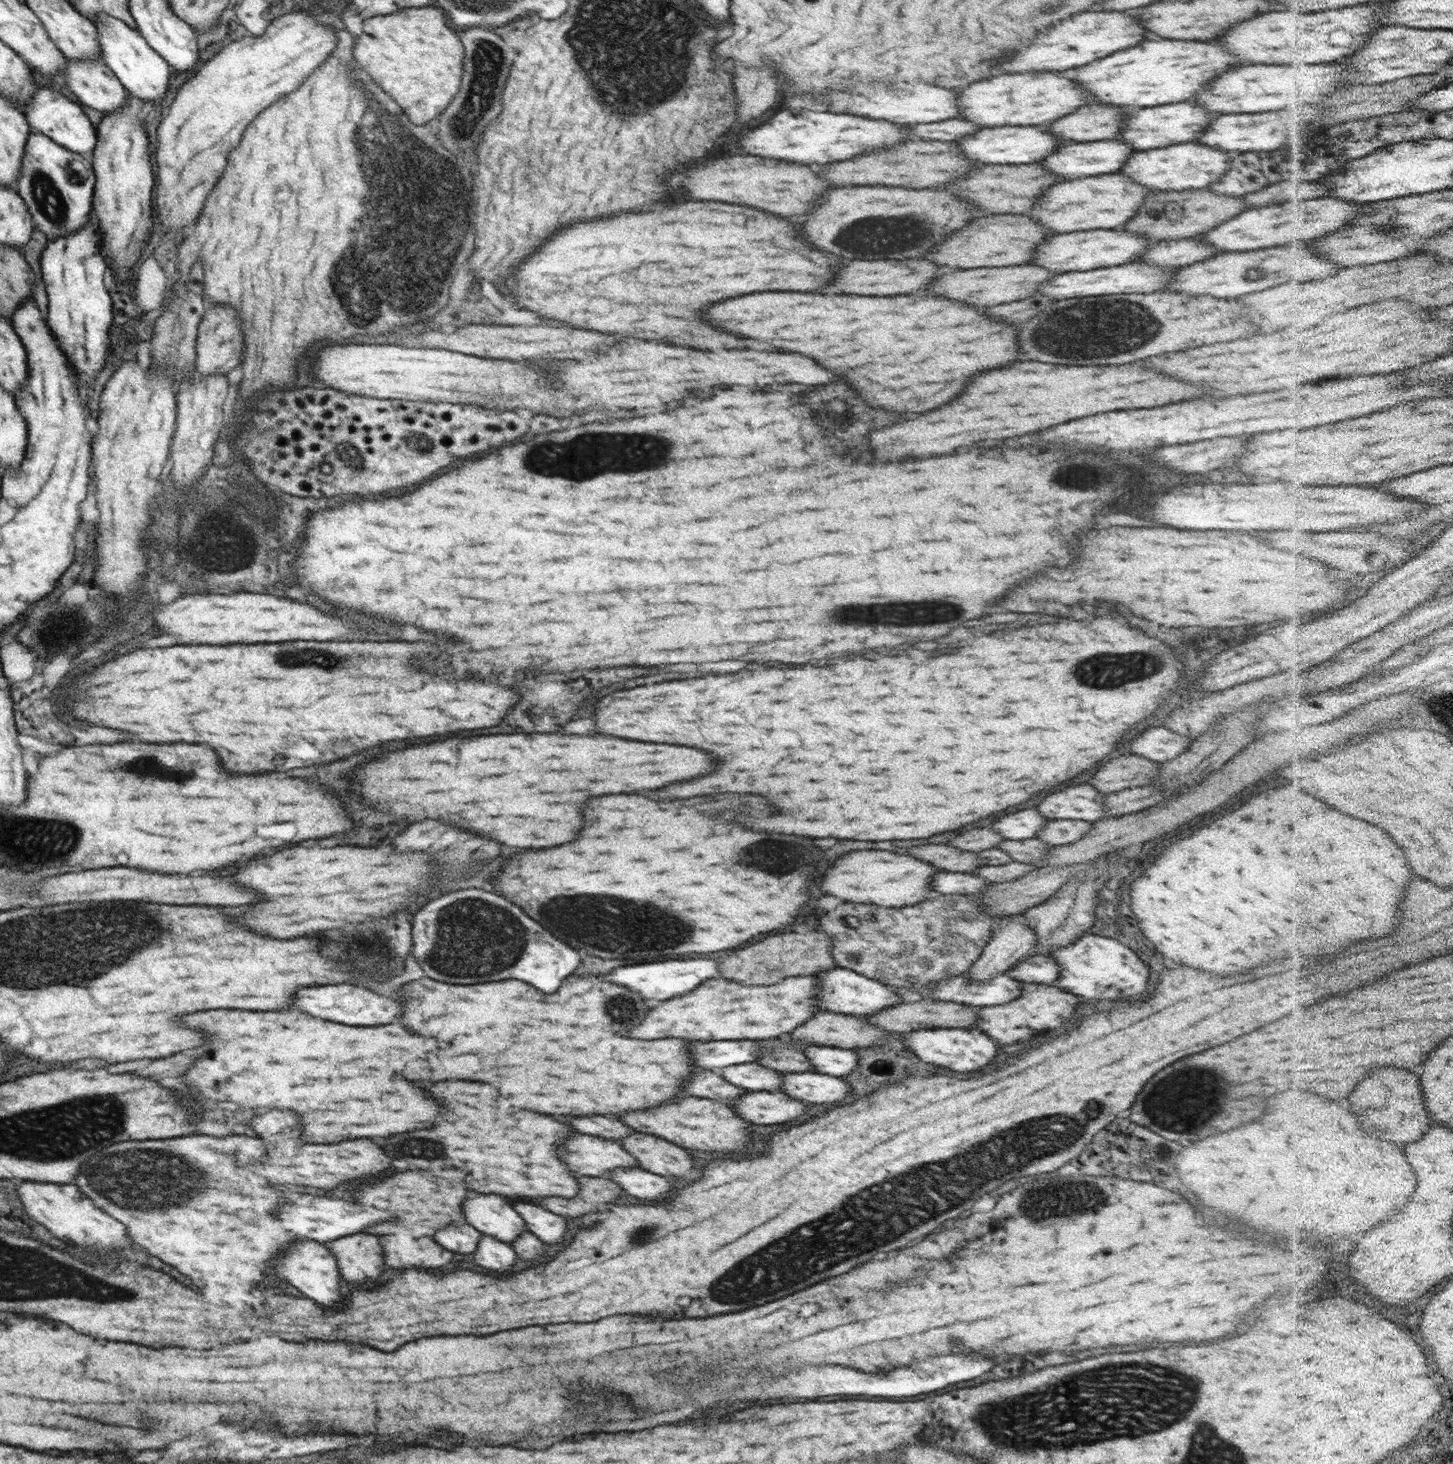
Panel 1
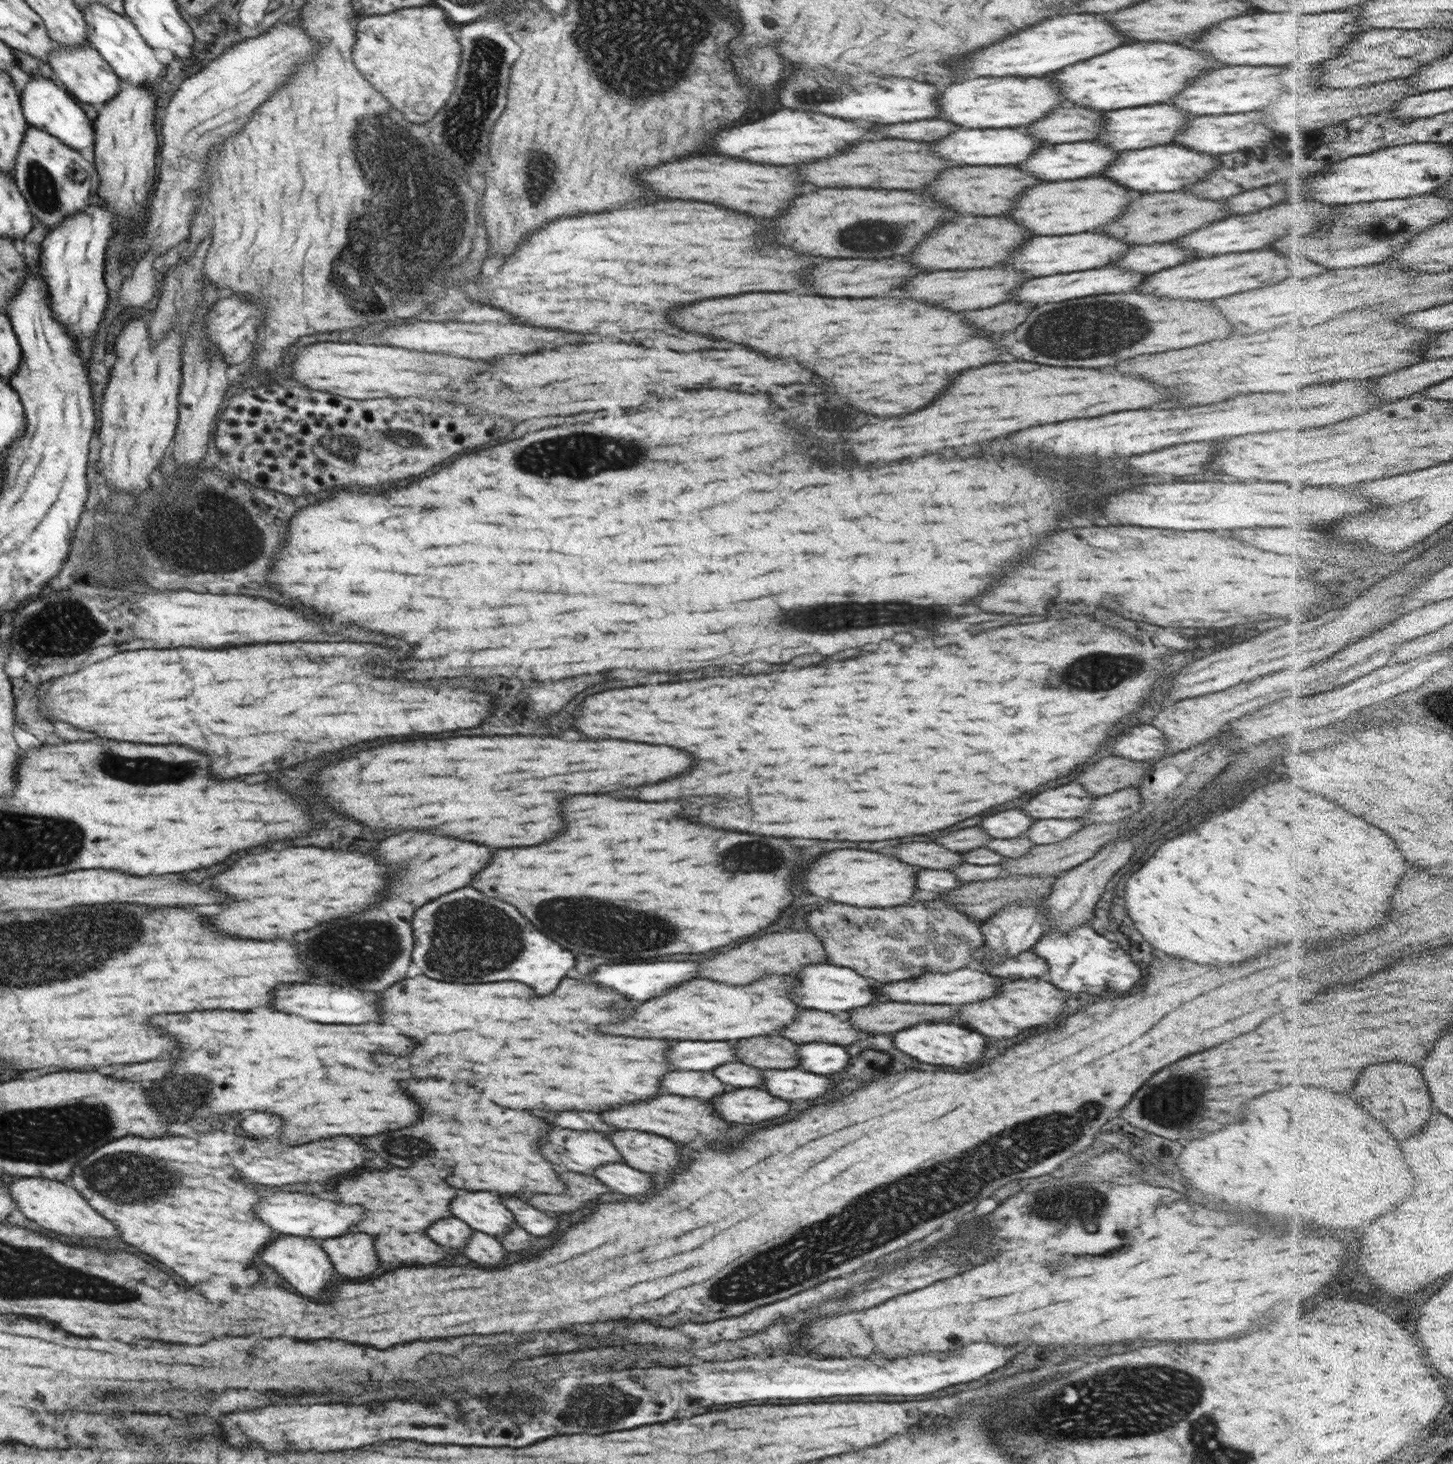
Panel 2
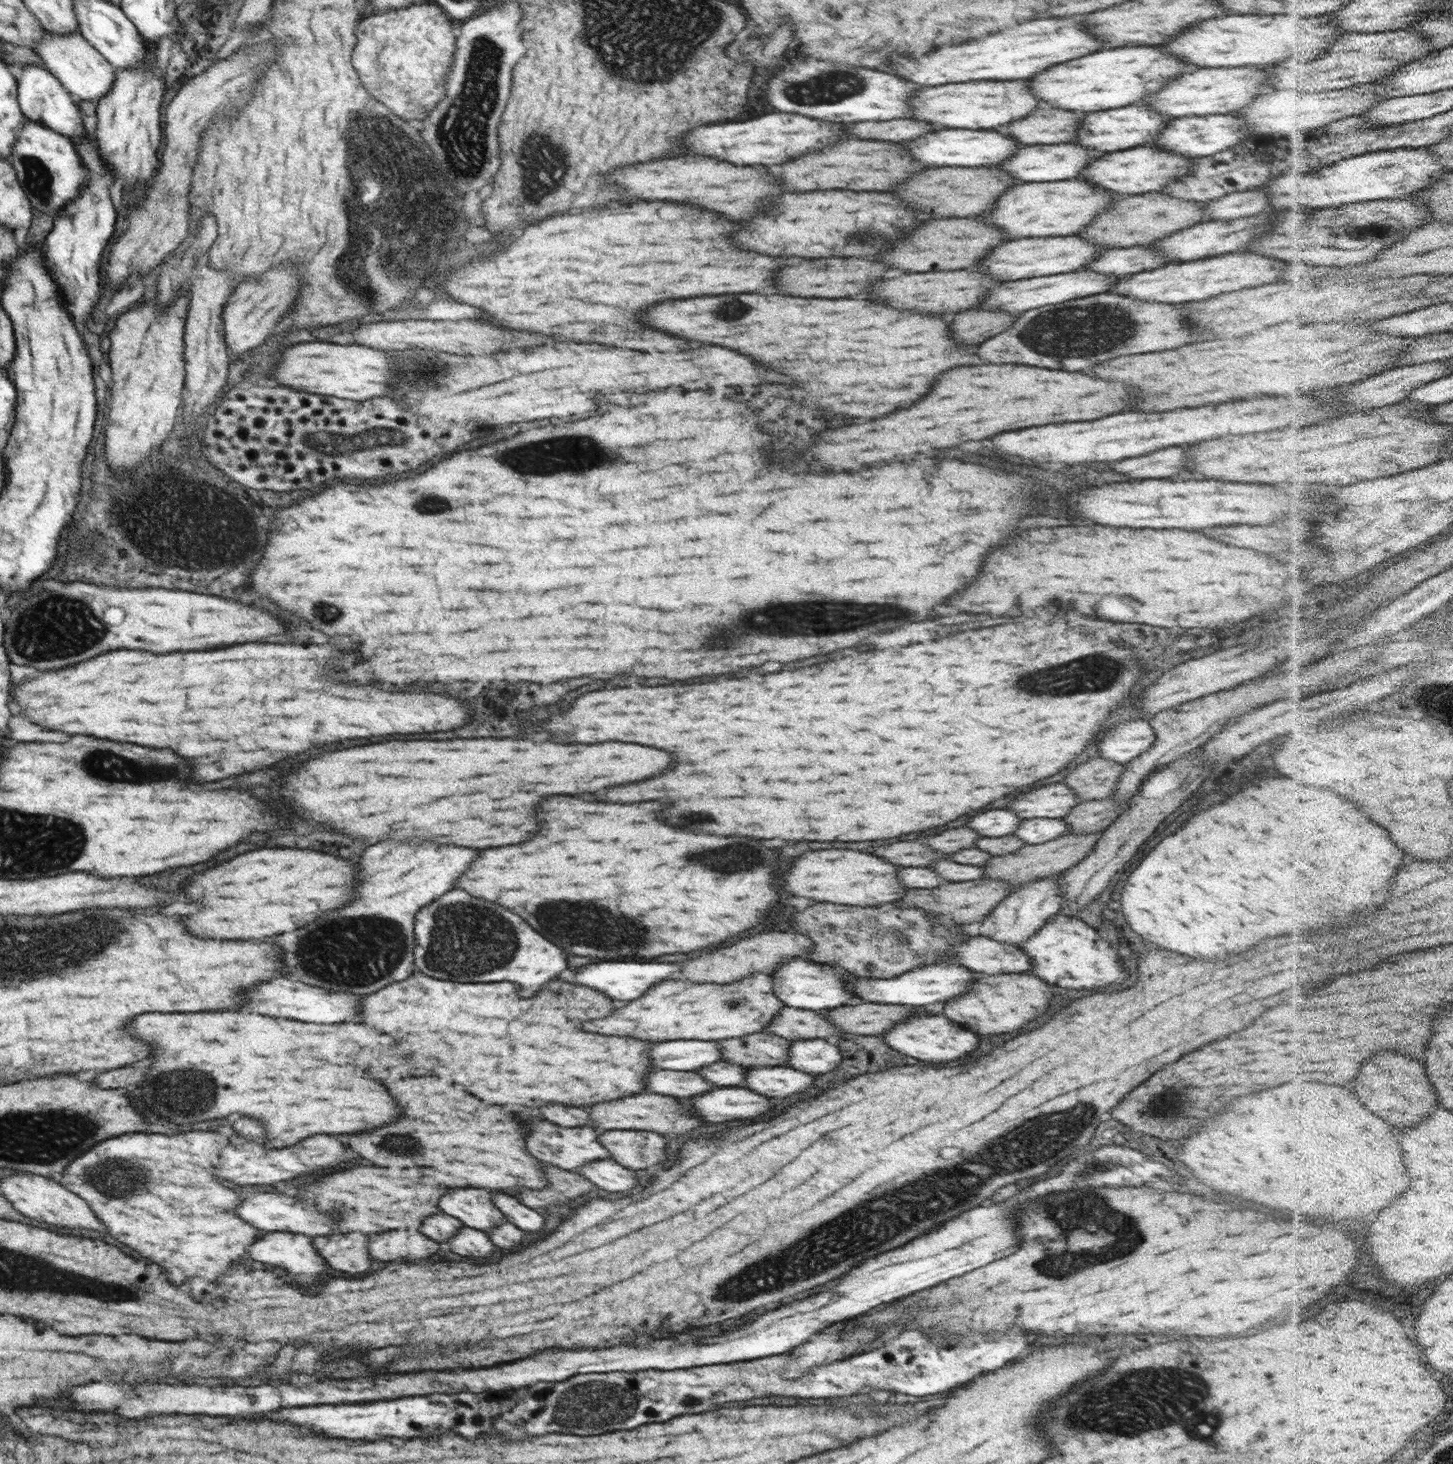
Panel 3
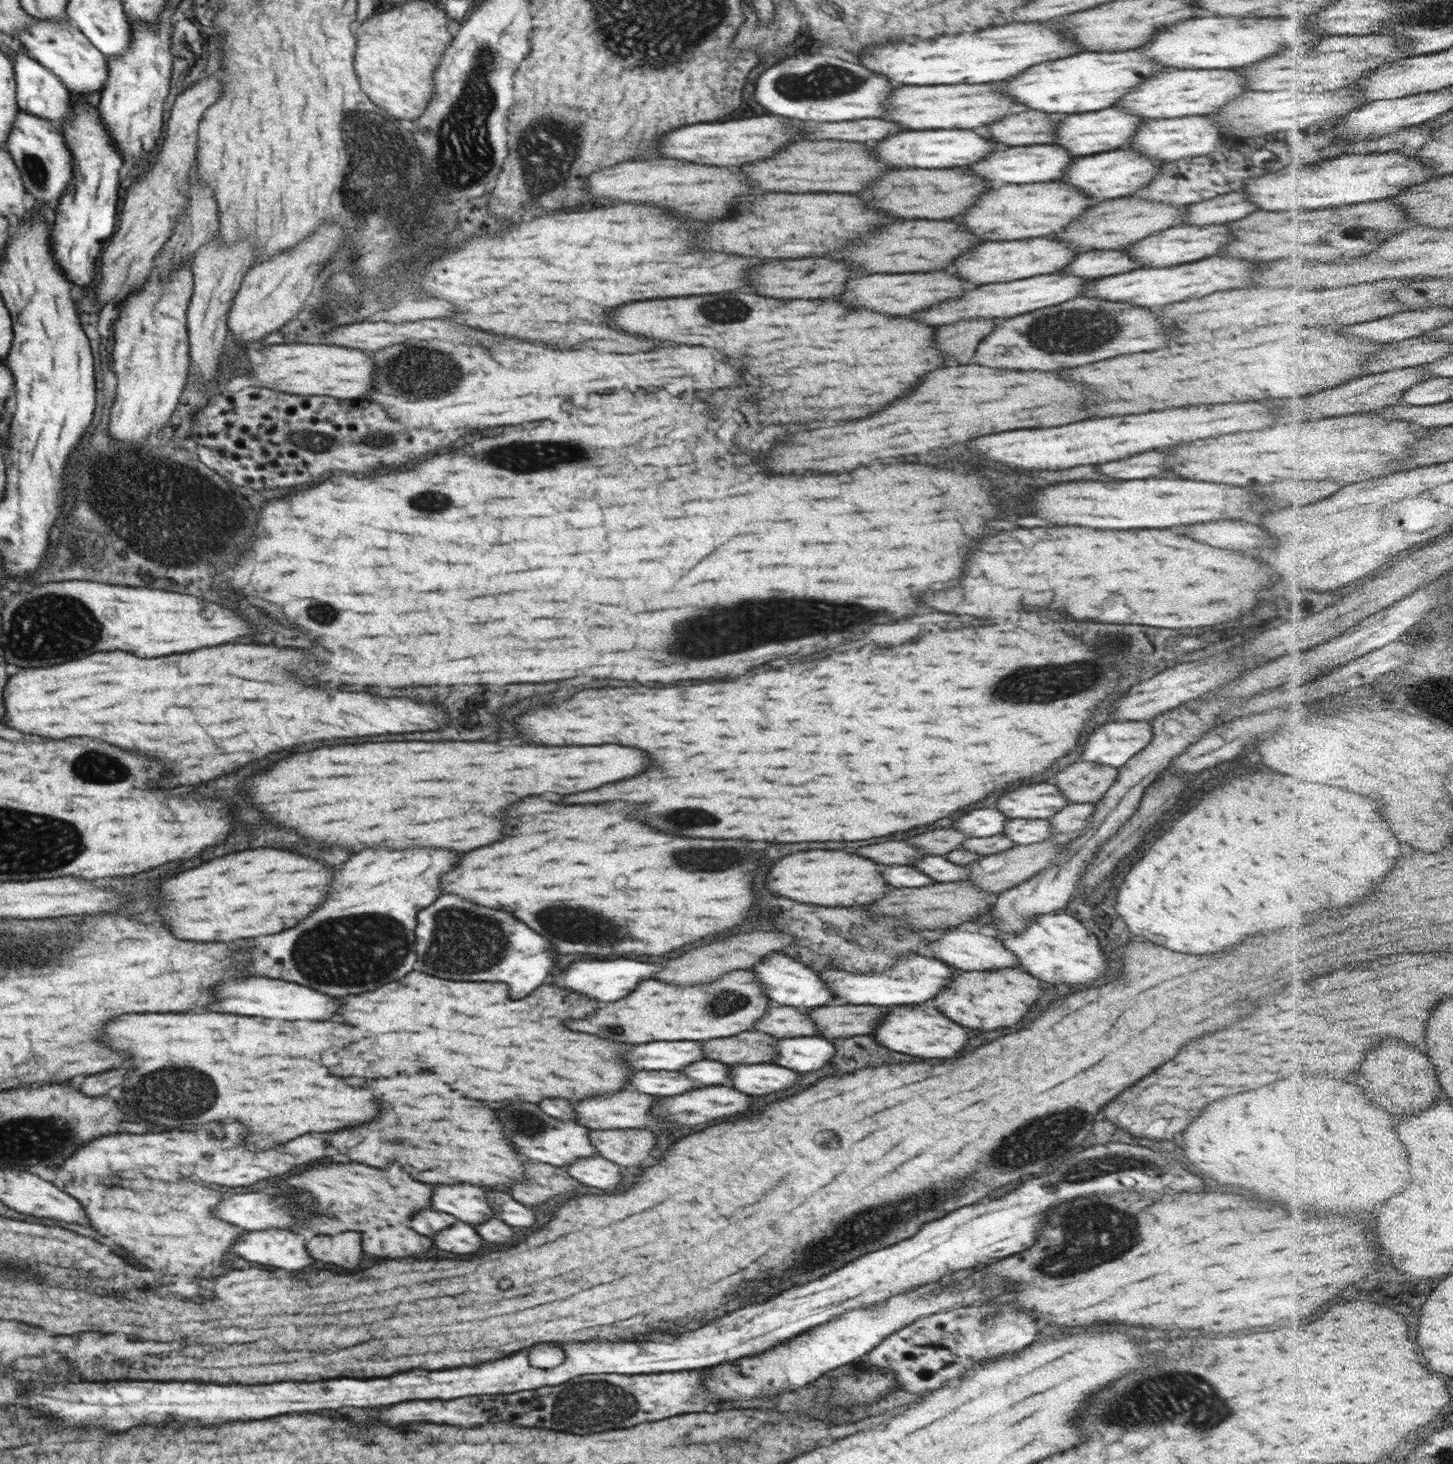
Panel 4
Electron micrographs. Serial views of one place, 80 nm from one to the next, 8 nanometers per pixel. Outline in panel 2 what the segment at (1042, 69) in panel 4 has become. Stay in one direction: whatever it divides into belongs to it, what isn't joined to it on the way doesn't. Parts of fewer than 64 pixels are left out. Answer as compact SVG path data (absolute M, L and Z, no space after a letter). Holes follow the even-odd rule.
M1138 42L1114 48L1106 54L1088 58L1086 62L1070 64L1064 70L1057 70L1050 75L1063 98L1072 102L1071 106L1109 111L1124 106L1132 108L1166 102L1180 92L1190 78L1212 68L1214 62L1210 62L1210 58L1202 58L1202 54L1196 50L1168 42Z

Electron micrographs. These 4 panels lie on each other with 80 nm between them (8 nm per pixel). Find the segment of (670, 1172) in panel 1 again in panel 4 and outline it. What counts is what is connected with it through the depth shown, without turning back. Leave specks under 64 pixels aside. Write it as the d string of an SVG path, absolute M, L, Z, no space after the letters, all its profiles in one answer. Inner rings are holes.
M589 1129L589 1139L599 1156L620 1166L640 1166L656 1144L650 1129Z

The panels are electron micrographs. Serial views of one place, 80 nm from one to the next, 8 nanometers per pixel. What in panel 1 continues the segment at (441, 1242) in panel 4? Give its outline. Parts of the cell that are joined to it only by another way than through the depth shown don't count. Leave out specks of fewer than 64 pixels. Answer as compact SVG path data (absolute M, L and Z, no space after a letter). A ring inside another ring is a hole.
M482 1236L478 1242L478 1248L474 1252L474 1260L476 1264L484 1266L484 1268L492 1268L498 1272L510 1272L514 1270L514 1264L518 1260L518 1256L514 1254L514 1250L490 1236Z

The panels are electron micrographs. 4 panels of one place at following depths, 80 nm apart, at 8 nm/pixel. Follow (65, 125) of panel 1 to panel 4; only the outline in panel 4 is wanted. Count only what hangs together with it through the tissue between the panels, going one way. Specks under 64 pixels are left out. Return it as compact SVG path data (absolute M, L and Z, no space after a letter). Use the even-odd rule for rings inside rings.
M22 52L13 53L12 57L14 57L14 66L17 71L18 106L21 106L21 109L27 113L48 119L61 131L61 124L68 117L72 117L72 101L70 100L72 92L68 90L67 86L51 70L42 66L35 59L22 54Z

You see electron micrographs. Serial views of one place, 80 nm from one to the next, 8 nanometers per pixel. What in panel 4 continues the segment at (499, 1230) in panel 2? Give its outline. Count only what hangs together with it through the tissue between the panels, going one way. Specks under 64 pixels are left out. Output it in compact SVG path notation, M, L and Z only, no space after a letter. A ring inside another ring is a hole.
M438 1184L432 1192L432 1208L452 1214L468 1224L482 1224L494 1214L486 1204L486 1192L472 1184Z

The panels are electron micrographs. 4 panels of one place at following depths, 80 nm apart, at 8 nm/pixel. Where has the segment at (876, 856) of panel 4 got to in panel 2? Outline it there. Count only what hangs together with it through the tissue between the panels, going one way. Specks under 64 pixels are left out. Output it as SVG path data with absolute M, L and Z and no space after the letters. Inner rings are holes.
M910 842L910 844L898 844L894 848L884 848L886 854L898 858L900 862L922 866L922 868L936 868L936 870L948 870L952 866L962 864L960 854L954 854L938 844L924 844L924 842Z

